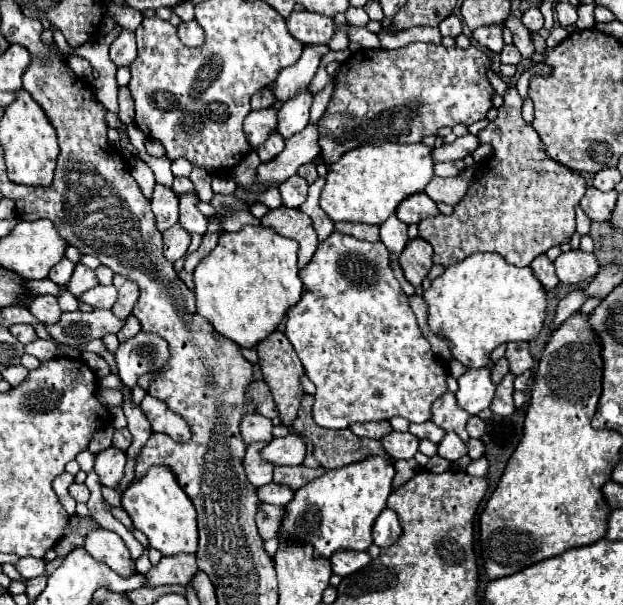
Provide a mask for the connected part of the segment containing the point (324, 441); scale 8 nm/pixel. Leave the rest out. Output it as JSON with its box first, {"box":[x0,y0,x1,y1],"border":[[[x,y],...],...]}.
{"box":[293,395,387,469],"border":[[[303,395],[301,399],[301,407],[297,413],[297,419],[293,423],[293,431],[305,439],[309,439],[313,443],[313,457],[321,463],[321,467],[325,469],[337,469],[343,467],[347,463],[355,463],[361,461],[369,455],[387,455],[383,445],[377,439],[365,439],[365,437],[357,437],[353,435],[349,429],[341,429],[341,431],[333,431],[333,429],[323,429],[317,423],[313,423],[311,419],[311,405],[313,405],[313,395]]]}

